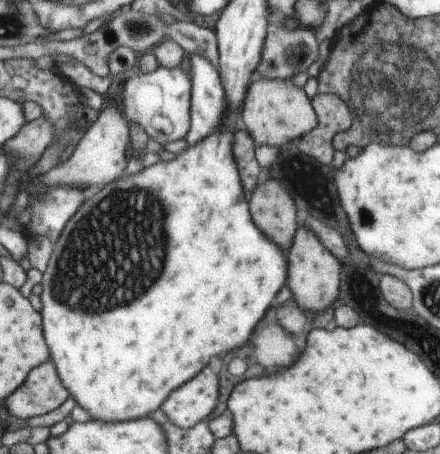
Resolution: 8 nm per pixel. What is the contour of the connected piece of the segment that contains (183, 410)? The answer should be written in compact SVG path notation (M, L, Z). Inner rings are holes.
M206 367L181 387L170 391L160 405L160 411L176 427L194 427L198 421L208 421L215 415L218 391L218 373Z

